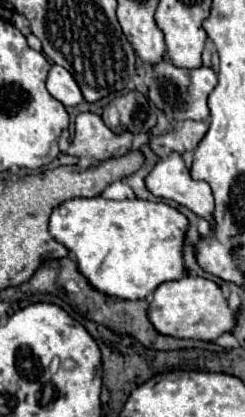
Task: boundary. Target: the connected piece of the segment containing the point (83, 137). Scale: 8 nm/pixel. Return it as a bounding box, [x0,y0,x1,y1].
[63,112,131,162]

